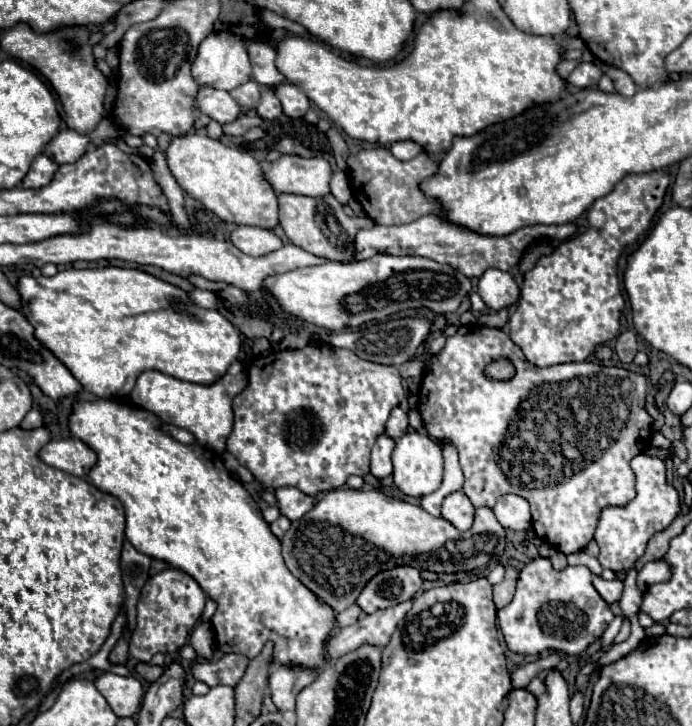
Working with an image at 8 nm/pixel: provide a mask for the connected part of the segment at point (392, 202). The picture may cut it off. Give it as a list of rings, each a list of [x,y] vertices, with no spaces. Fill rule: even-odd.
[[[387,147],[359,151],[347,159],[351,189],[355,199],[363,205],[365,213],[379,225],[403,225],[411,223],[423,215],[443,213],[439,201],[429,199],[421,189],[421,181],[433,177],[439,171],[439,163],[429,157],[427,151],[421,151],[419,157],[411,161],[399,161]]]

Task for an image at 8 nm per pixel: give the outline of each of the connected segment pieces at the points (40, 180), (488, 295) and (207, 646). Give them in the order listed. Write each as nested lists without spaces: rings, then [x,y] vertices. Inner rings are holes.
[[[37,155],[27,177],[23,179],[23,187],[25,189],[37,189],[37,187],[45,187],[51,183],[55,171],[57,171],[57,163],[51,161],[47,155]]]
[[[487,269],[477,283],[477,293],[493,311],[509,307],[519,299],[519,287],[513,275],[501,269]]]
[[[199,623],[189,637],[189,645],[195,649],[195,653],[203,659],[211,659],[213,651],[215,651],[215,637],[211,631],[209,623]]]

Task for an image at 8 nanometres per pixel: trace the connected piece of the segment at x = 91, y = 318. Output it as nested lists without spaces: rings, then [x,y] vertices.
[[[123,267],[101,269],[65,269],[55,277],[21,277],[17,289],[23,299],[23,313],[33,319],[39,341],[59,357],[85,391],[101,399],[119,399],[133,391],[143,371],[155,369],[181,381],[213,385],[241,351],[239,329],[215,309],[201,309],[189,301],[189,295],[149,273]]]

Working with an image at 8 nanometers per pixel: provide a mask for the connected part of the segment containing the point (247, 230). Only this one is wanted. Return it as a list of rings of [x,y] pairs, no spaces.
[[[237,227],[231,233],[231,243],[243,253],[253,257],[267,255],[283,247],[283,241],[273,231],[259,229],[259,227]]]

